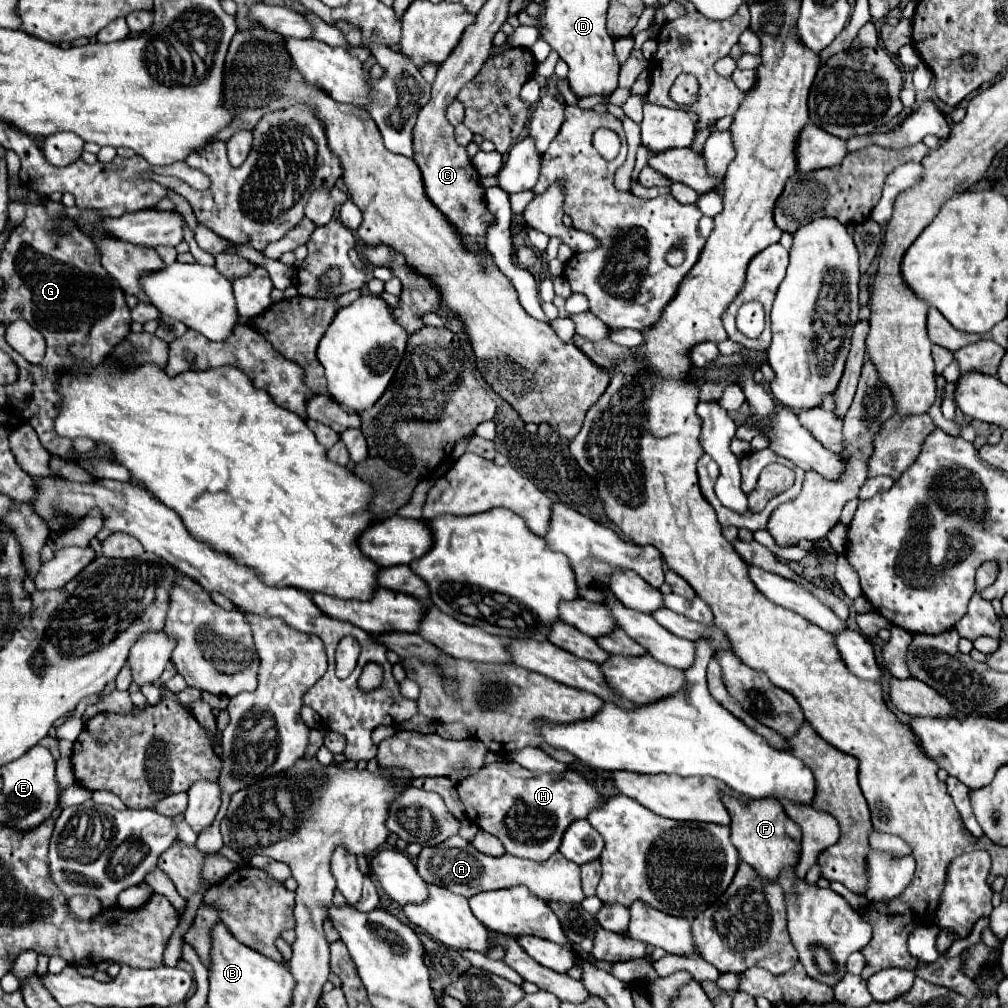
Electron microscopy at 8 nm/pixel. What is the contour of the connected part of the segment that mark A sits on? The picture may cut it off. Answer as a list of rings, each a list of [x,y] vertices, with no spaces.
[[[455,835],[453,839],[447,839],[445,843],[425,847],[417,855],[417,871],[423,877],[425,883],[445,887],[457,895],[473,897],[483,891],[493,889],[507,889],[513,885],[527,885],[537,897],[543,901],[567,901],[567,903],[579,903],[585,899],[581,891],[581,879],[579,879],[579,865],[565,859],[559,851],[549,857],[547,861],[527,861],[515,855],[501,855],[501,857],[489,857],[479,853],[469,841]]]

